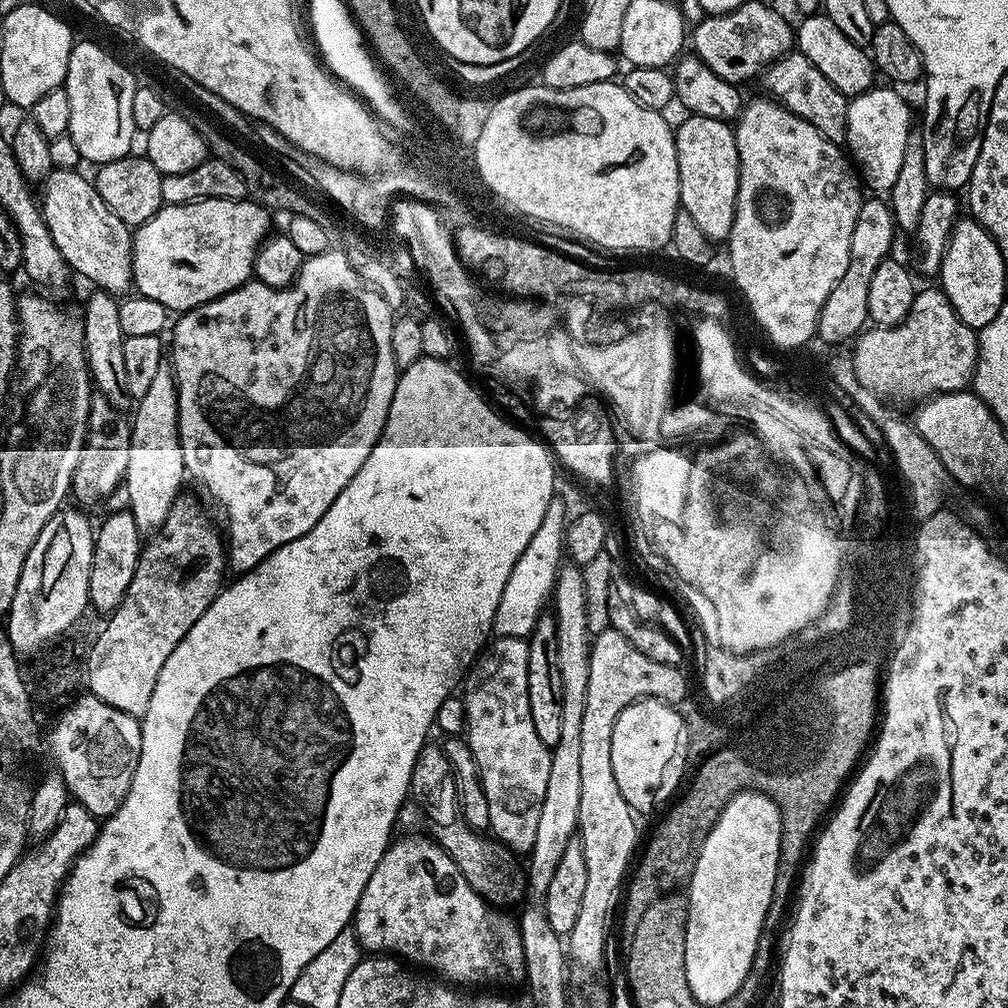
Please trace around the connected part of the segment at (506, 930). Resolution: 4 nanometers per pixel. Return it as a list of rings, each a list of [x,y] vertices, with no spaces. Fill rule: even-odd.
[[[431,835],[404,836],[393,839],[382,854],[382,862],[374,866],[356,907],[354,931],[365,953],[387,954],[409,965],[421,964],[429,968],[424,970],[453,986],[508,984],[511,980],[523,981],[525,971],[519,923],[504,912],[472,889]]]

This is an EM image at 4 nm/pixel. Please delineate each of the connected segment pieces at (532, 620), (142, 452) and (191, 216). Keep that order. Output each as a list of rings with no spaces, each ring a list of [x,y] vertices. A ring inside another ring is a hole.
[[[560,494],[553,495],[550,506],[546,506],[546,518],[542,518],[542,526],[538,526],[526,550],[522,550],[522,558],[514,562],[510,578],[506,578],[506,586],[502,589],[502,598],[498,598],[498,610],[492,623],[492,631],[496,636],[531,636],[538,618],[545,611],[544,603],[547,600],[549,603],[556,586],[556,575],[560,573],[564,552],[564,530],[569,519],[570,511],[564,505],[563,498]]]
[[[167,363],[158,366],[158,375],[146,389],[146,394],[135,405],[136,417],[131,417],[130,459],[126,462],[123,491],[128,491],[127,511],[131,512],[142,534],[158,531],[170,506],[181,493],[180,483],[185,483],[186,473],[182,462],[182,446],[178,434],[178,394],[176,378]]]
[[[248,198],[164,204],[132,237],[135,291],[162,302],[169,313],[183,314],[242,287],[253,279],[256,251],[270,232],[268,217],[267,208]]]

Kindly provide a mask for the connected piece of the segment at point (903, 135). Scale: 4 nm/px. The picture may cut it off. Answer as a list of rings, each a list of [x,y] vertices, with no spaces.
[[[873,86],[861,95],[853,97],[849,101],[847,110],[847,138],[845,145],[849,157],[853,160],[855,167],[861,174],[861,181],[874,190],[891,191],[896,178],[898,178],[899,167],[902,166],[903,155],[906,150],[906,142],[912,131],[910,125],[910,110],[903,98],[897,93],[897,89],[890,86],[879,88]]]

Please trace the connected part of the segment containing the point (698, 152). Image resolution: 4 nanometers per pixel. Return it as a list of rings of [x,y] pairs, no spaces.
[[[691,114],[683,118],[685,120],[674,128],[680,179],[680,208],[690,214],[690,218],[694,218],[698,230],[702,230],[708,240],[727,241],[734,222],[740,177],[738,146],[733,125],[718,118]]]

